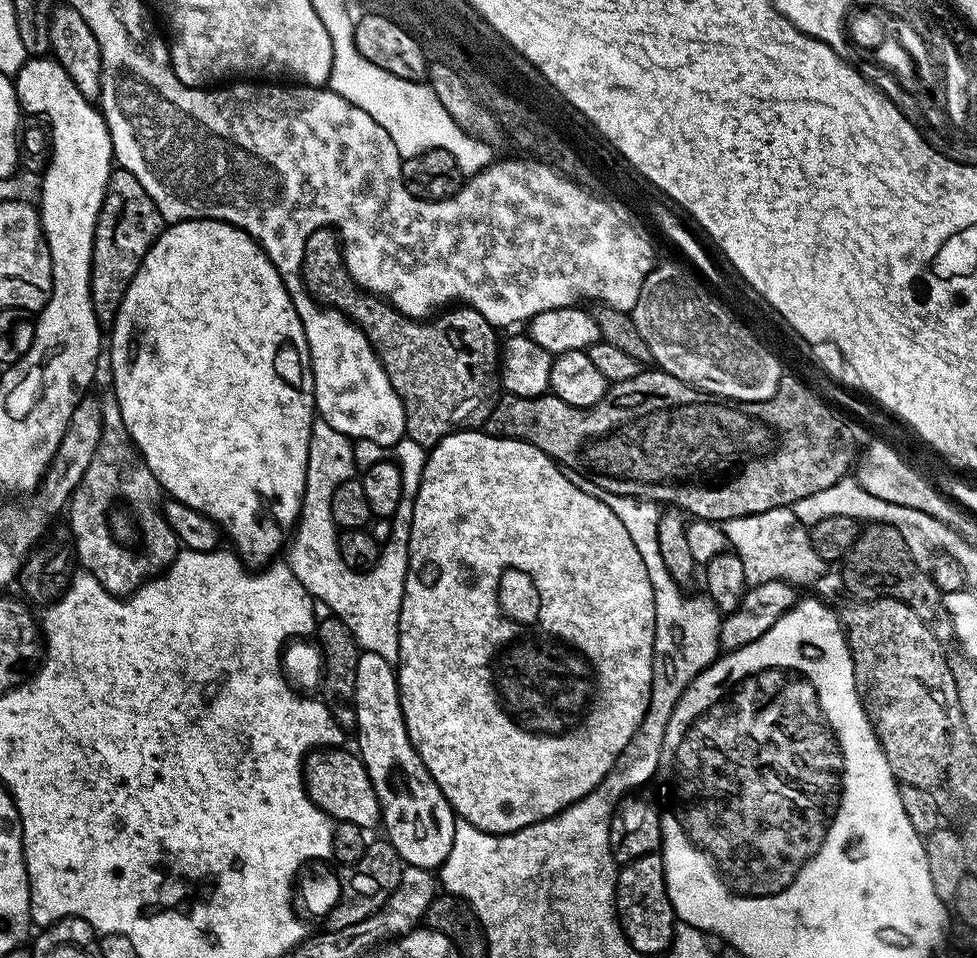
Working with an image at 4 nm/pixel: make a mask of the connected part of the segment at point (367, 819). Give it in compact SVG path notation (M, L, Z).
M336 746L328 751L313 750L304 758L304 789L308 797L333 821L354 822L361 826L380 820L380 803L374 786L366 774L366 766L355 751L347 752L347 747Z

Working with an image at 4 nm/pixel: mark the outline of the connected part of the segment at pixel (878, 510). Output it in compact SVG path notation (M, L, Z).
M852 478L840 480L834 486L817 493L816 496L798 498L795 504L791 505L791 510L805 526L815 524L818 513L826 516L846 514L857 522L875 522L894 526L898 530L898 534L902 534L910 554L917 562L927 561L935 554L936 544L948 544L948 540L952 540L952 533L956 530L953 528L951 532L948 532L951 528L949 524L934 519L930 514L922 514L922 510L910 510L906 506L898 506L894 502L882 502L882 498L874 498L874 494L870 494Z

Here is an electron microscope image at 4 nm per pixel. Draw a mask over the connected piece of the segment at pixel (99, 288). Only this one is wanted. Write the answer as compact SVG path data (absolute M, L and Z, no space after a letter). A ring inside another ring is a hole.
M117 167L108 179L106 195L96 216L92 243L90 298L96 321L101 326L111 325L115 321L134 274L161 231L160 211L158 206L154 206L150 194L142 190L142 182L138 182L138 178L134 178L134 174L130 174L125 168Z

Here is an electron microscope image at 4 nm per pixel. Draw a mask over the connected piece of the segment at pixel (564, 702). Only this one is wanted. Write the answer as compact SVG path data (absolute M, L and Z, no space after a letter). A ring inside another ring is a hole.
M457 430L457 431L454 431L454 432L452 432L452 433L450 433L450 434L449 434L449 435L448 435L448 436L444 436L444 437L442 437L442 438L441 438L441 440L440 440L440 441L439 441L439 442L438 442L438 443L437 443L437 444L435 444L435 445L434 445L434 446L433 446L433 447L432 447L432 448L431 448L431 449L430 449L430 451L429 451L429 452L428 452L428 453L427 453L427 456L428 456L428 461L426 461L426 462L425 462L425 464L424 464L424 469L422 469L422 470L420 470L420 469L419 469L419 472L418 472L418 475L419 475L419 478L420 478L420 485L419 485L419 486L418 486L418 494L417 494L417 495L416 495L416 496L415 496L415 497L414 497L414 499L413 499L413 501L412 501L412 525L411 525L411 526L410 526L410 542L409 542L409 543L408 543L408 573L407 573L407 574L406 574L406 582L405 582L405 583L404 583L404 593L403 593L403 594L402 594L402 610L401 610L401 611L400 611L400 659L399 659L399 661L398 661L398 667L397 667L397 668L396 668L396 669L395 669L395 674L396 674L396 684L397 684L397 686L398 686L398 687L399 687L399 688L400 688L400 709L401 709L401 710L402 710L402 714L403 714L403 715L404 715L404 725L405 725L405 726L406 726L406 730L407 730L407 731L408 731L408 737L409 737L409 738L410 738L410 742L411 742L411 743L412 743L412 745L413 745L413 746L414 746L414 750L415 750L415 751L416 751L416 753L417 753L417 754L418 754L418 758L422 758L422 762L423 762L423 763L424 763L424 765L425 765L425 766L426 766L426 770L427 770L427 771L428 771L428 773L429 773L429 774L430 774L430 775L431 775L431 776L432 776L432 781L433 781L433 782L435 782L435 783L436 783L436 784L437 784L437 786L439 786L439 788L440 788L440 789L441 789L441 790L442 790L442 794L443 794L443 795L444 795L444 796L445 796L445 798L447 798L447 800L448 800L448 805L450 805L450 807L452 807L452 811L453 811L453 812L455 812L455 813L456 813L456 815L457 815L457 817L459 817L459 819L460 819L460 820L461 820L461 821L463 821L463 823L465 823L465 824L469 824L469 825L470 825L470 826L474 826L474 827L475 827L475 828L477 828L477 829L478 829L478 830L482 830L482 831L483 831L483 832L498 832L498 833L501 833L501 832L516 832L516 831L517 831L517 830L519 830L519 829L520 829L520 828L525 828L525 827L526 827L526 826L530 826L530 825L531 825L531 824L533 824L533 823L534 823L534 822L538 822L538 821L539 821L539 820L545 820L545 819L546 819L546 818L550 818L550 817L551 817L551 816L559 816L559 815L560 815L560 812L561 812L561 810L562 810L562 809L563 809L563 808L565 808L565 807L566 807L566 806L570 806L570 805L571 805L571 804L573 804L573 803L574 803L574 802L578 802L578 801L579 801L579 800L580 800L580 799L581 799L581 798L583 798L583 796L585 796L585 795L586 795L586 794L590 794L590 790L594 790L594 789L595 789L595 788L597 788L597 787L598 787L598 786L599 786L599 784L600 784L600 783L601 783L601 782L602 782L602 778L604 778L604 777L605 777L605 776L606 776L606 774L607 774L607 773L608 773L608 771L609 771L609 770L611 770L611 769L612 769L612 767L613 767L613 765L615 765L615 764L616 764L616 759L618 759L618 757L619 757L619 756L620 756L620 754L621 754L621 752L622 752L622 750L623 750L623 749L624 749L624 748L625 748L625 746L627 746L627 744L628 744L628 742L629 742L629 740L630 740L630 738L631 738L631 737L632 737L632 735L633 735L633 734L634 734L634 733L635 733L635 732L636 732L636 730L637 730L637 728L638 728L638 726L639 726L639 725L640 725L640 719L641 719L641 718L642 718L642 717L644 717L644 711L645 711L645 709L647 709L647 708L648 708L648 698L649 698L649 696L650 696L650 690L651 690L651 689L652 689L652 639L653 639L653 638L654 638L654 590L653 590L653 589L652 589L652 587L651 587L651 586L650 586L650 578L649 578L649 577L648 577L648 575L647 575L647 574L646 574L646 562L642 562L642 554L638 554L638 550L637 550L637 548L635 548L635 546L634 546L634 542L633 542L633 541L632 541L632 540L631 540L631 539L630 539L630 533L629 533L629 532L628 532L628 531L627 531L627 530L626 530L626 526L622 526L622 521L620 521L620 520L619 520L619 519L618 519L618 514L614 514L614 510L610 510L610 506L606 506L606 502L602 502L602 501L601 501L601 500L600 500L600 498L599 498L599 497L598 497L598 496L595 496L595 495L594 495L594 494L586 494L586 490L582 490L582 489L581 489L581 488L579 488L579 487L578 487L578 486L574 486L574 482L570 482L570 478L566 478L566 474L565 474L565 473L564 473L564 469L563 469L563 467L561 467L561 465L559 465L559 464L557 464L557 463L556 463L556 461L554 461L554 460L551 460L551 459L550 459L550 457L549 457L549 456L547 456L547 454L545 454L545 453L544 453L544 452L543 452L543 451L542 451L542 450L538 450L538 449L537 449L537 448L535 448L535 447L534 447L534 445L532 445L532 444L527 444L527 442L525 442L525 440L511 440L511 439L510 439L510 438L506 438L506 437L505 437L505 436L492 436L492 435L491 435L491 434L489 434L489 432L485 432L485 431L483 431L483 430Z

